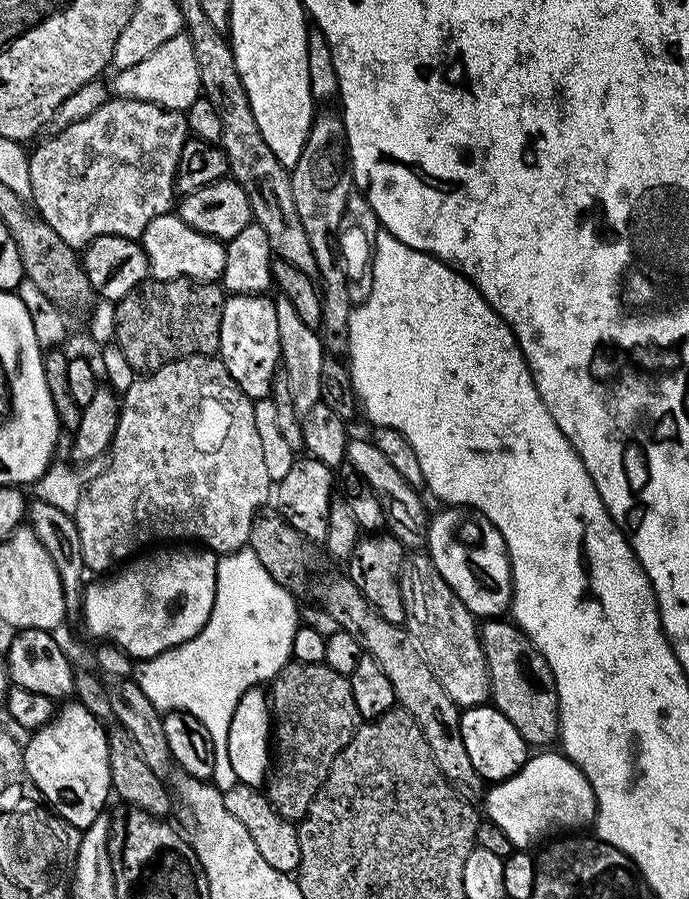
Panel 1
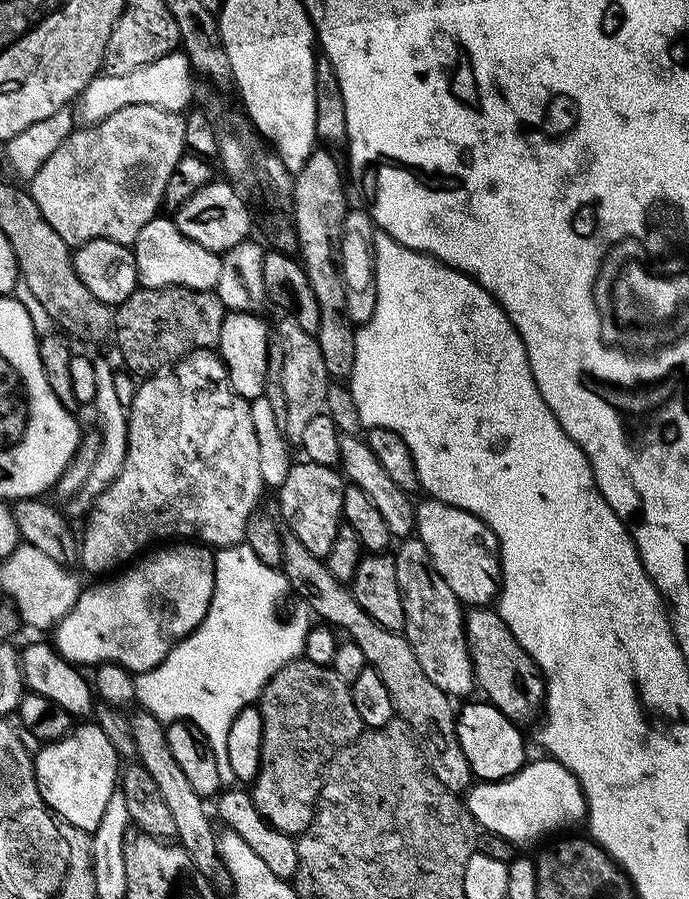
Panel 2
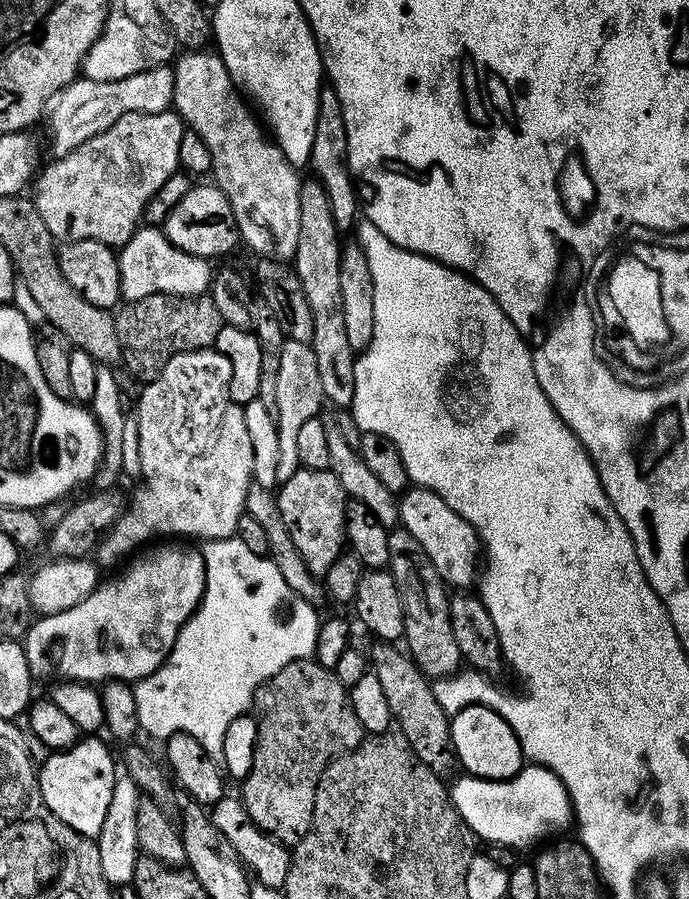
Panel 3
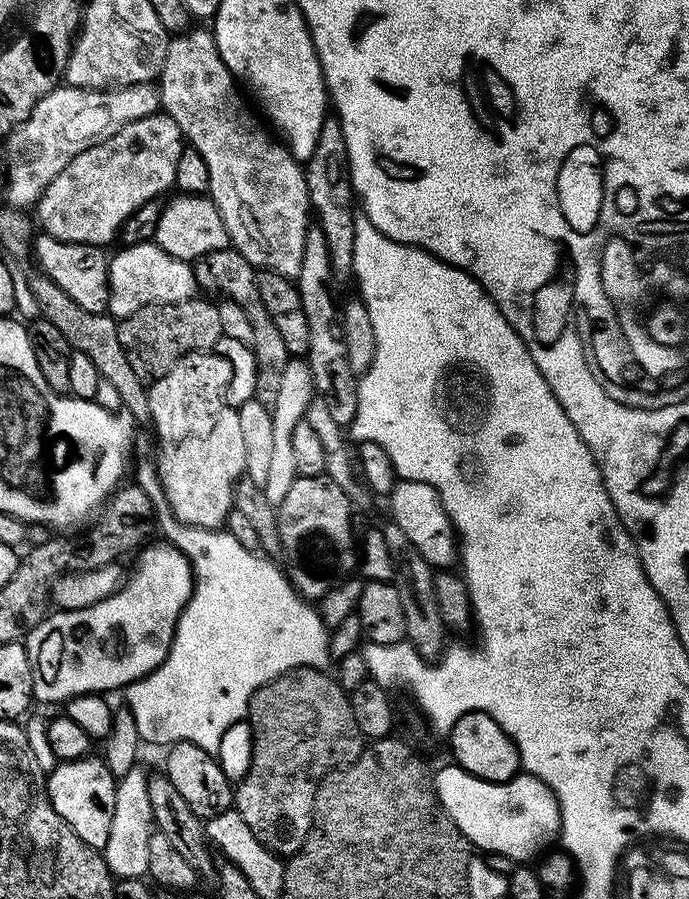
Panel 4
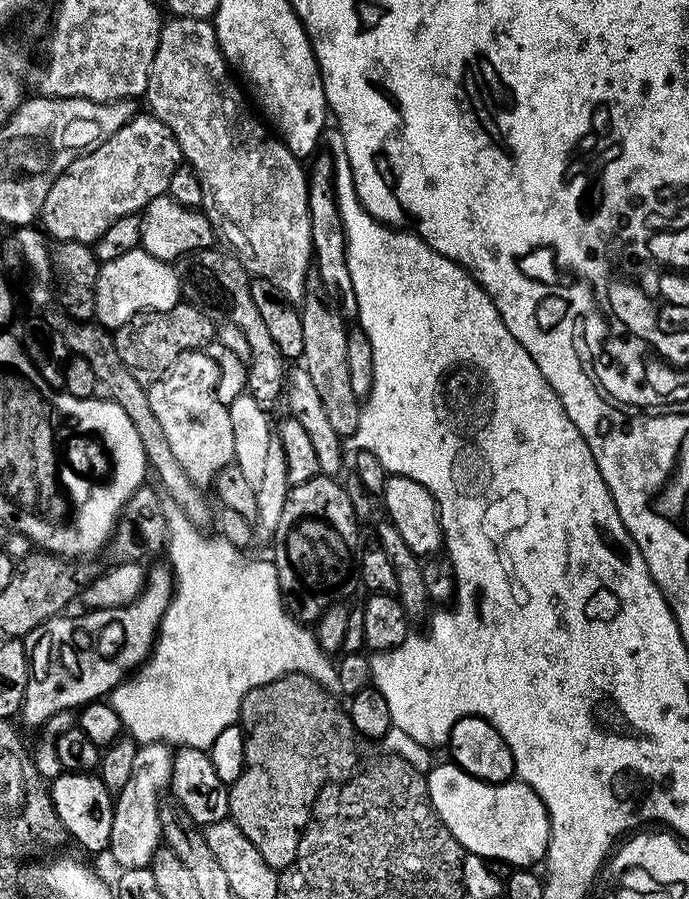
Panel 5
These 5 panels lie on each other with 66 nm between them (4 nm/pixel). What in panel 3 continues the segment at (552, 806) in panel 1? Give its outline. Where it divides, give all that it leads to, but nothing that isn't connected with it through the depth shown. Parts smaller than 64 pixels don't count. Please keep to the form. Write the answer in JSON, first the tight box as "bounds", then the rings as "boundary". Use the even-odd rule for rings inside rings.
{"bounds":[449,765,573,850],"boundary":[[[527,765],[510,780],[478,779],[467,774],[461,777],[449,787],[449,796],[459,816],[485,843],[521,850],[573,823],[572,800],[564,783],[543,765]]]}

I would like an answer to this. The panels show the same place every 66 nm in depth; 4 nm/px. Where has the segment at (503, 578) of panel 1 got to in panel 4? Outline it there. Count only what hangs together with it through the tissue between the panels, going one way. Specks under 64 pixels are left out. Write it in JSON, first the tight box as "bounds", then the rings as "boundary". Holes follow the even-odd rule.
{"bounds":[386,479,458,570],"boundary":[[[397,479],[386,504],[392,511],[391,523],[397,524],[406,533],[406,538],[414,542],[414,550],[418,550],[418,554],[422,554],[422,558],[426,558],[433,569],[448,570],[457,563],[458,537],[434,486],[426,486],[426,482]]]}

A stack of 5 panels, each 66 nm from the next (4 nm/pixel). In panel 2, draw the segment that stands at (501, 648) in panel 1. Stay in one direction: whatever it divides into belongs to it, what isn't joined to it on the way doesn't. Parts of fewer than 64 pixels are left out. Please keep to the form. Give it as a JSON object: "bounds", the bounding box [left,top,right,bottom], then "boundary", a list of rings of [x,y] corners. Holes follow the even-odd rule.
{"bounds":[464,606,547,724],"boundary":[[[474,606],[465,613],[464,636],[471,654],[476,685],[486,694],[485,699],[500,712],[510,717],[513,723],[523,724],[539,715],[547,688],[539,673],[536,661],[510,634],[499,611],[488,606]]]}

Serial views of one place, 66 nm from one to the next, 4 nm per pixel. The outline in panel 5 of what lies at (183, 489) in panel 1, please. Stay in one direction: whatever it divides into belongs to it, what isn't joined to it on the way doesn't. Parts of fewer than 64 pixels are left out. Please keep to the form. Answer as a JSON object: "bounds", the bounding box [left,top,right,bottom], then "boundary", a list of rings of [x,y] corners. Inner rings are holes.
{"bounds":[147,351,235,486],"boundary":[[[207,351],[184,352],[173,362],[172,368],[158,381],[147,385],[150,407],[154,409],[154,418],[162,425],[162,431],[170,442],[170,450],[174,450],[174,458],[182,462],[182,470],[199,486],[211,485],[227,464],[235,461],[234,426],[230,426],[228,405],[218,402],[216,387],[218,386],[218,366],[209,358]]]}

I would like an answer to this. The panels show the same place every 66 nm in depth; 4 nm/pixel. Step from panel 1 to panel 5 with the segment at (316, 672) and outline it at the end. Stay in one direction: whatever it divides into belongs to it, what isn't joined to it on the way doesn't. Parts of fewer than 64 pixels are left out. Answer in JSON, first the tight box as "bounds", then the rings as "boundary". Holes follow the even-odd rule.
{"bounds":[228,672,358,870],"boundary":[[[289,672],[250,690],[240,707],[238,723],[244,730],[244,769],[229,787],[228,814],[271,868],[283,870],[294,862],[300,835],[312,819],[312,807],[320,791],[330,784],[347,781],[357,771],[358,737],[347,711],[336,704],[339,704],[337,697],[328,693],[319,681],[300,672]]]}

